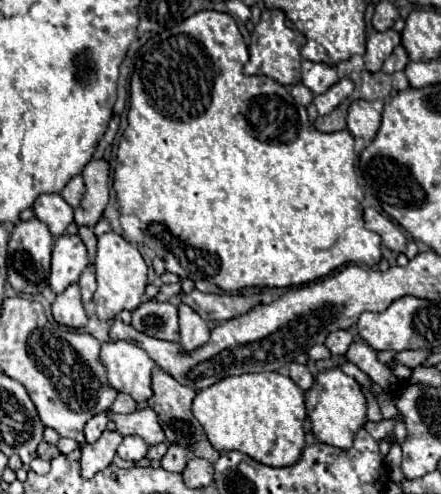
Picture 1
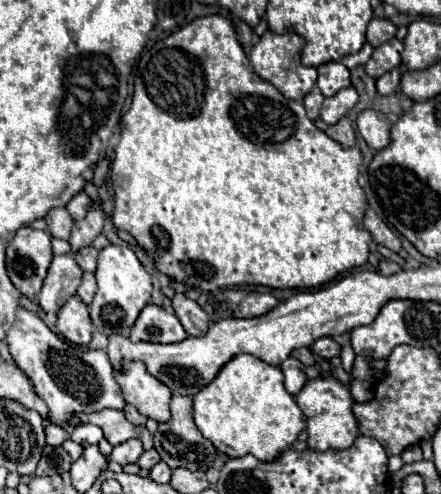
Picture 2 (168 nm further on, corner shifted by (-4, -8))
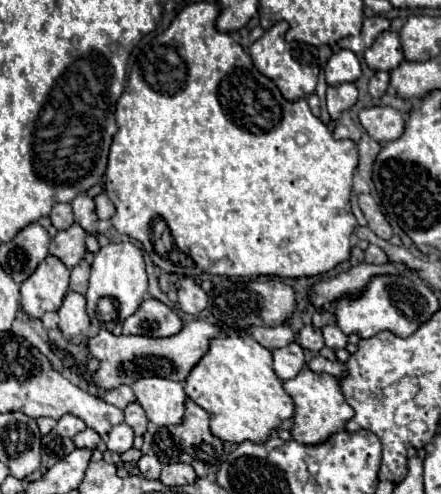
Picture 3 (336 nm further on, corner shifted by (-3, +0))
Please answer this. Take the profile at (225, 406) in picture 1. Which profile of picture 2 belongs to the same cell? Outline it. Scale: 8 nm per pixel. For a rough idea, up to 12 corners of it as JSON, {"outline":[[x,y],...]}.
{"outline":[[229,360],[193,398],[229,458],[277,460],[307,426],[283,372]]}

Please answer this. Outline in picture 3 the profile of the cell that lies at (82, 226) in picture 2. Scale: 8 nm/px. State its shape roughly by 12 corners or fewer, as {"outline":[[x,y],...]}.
{"outline":[[78,224],[58,232],[50,256],[72,270],[86,252],[86,232]]}

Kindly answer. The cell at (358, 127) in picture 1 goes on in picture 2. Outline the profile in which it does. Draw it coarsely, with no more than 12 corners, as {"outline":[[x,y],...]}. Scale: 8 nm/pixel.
{"outline":[[363,110],[357,130],[373,150],[389,144],[389,120]]}

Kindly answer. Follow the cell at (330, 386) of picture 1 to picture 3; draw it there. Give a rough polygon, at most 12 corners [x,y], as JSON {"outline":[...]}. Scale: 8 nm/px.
{"outline":[[304,366],[284,382],[292,438],[320,444],[354,416],[330,374]]}

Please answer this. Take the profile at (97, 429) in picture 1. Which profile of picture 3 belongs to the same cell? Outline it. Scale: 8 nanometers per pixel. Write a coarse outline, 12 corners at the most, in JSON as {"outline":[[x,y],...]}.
{"outline":[[62,416],[56,434],[74,438],[86,428],[76,416]]}

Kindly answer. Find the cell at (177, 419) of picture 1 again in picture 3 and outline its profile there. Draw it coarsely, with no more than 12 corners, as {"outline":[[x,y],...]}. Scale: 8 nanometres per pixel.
{"outline":[[186,400],[184,424],[156,430],[162,464],[216,474],[224,444],[208,412]]}

